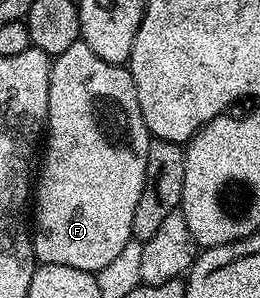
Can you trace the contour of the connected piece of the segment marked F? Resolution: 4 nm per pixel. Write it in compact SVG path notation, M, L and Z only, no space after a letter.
M82 39L68 46L64 54L53 57L50 65L50 81L48 82L48 114L44 129L44 148L46 157L42 160L42 173L36 176L36 195L32 200L32 239L34 242L34 258L39 265L55 264L56 266L72 266L76 270L97 273L132 239L132 217L136 215L136 202L140 202L140 194L144 190L146 181L146 167L148 166L148 146L152 137L148 126L144 122L144 114L140 110L140 98L136 94L134 80L130 77L129 67L104 62L100 54L92 54L92 46L88 46Z

